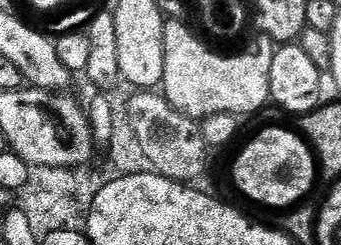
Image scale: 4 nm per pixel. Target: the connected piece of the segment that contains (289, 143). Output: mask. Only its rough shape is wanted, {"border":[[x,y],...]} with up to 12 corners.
{"border":[[268,127],[237,153],[250,202],[284,213],[307,200],[318,160],[299,130]]}

